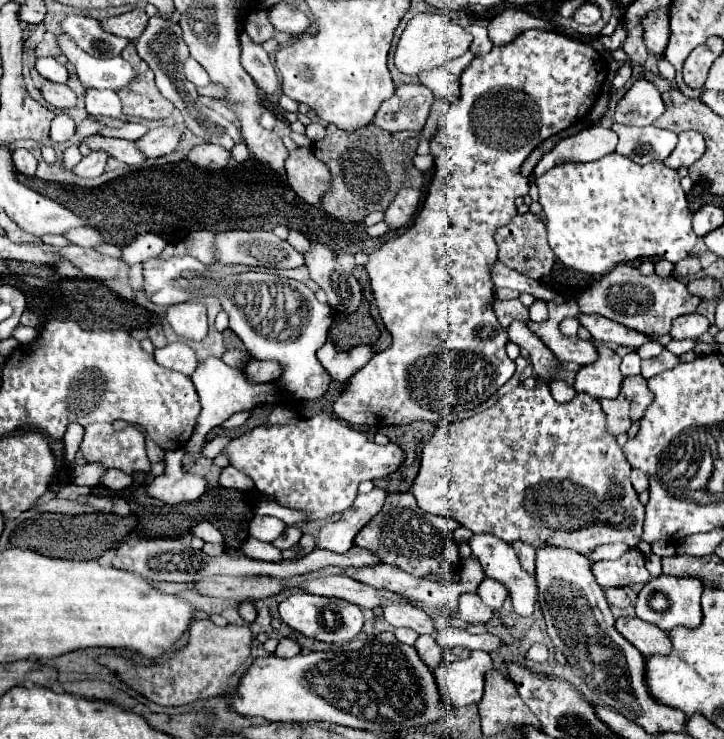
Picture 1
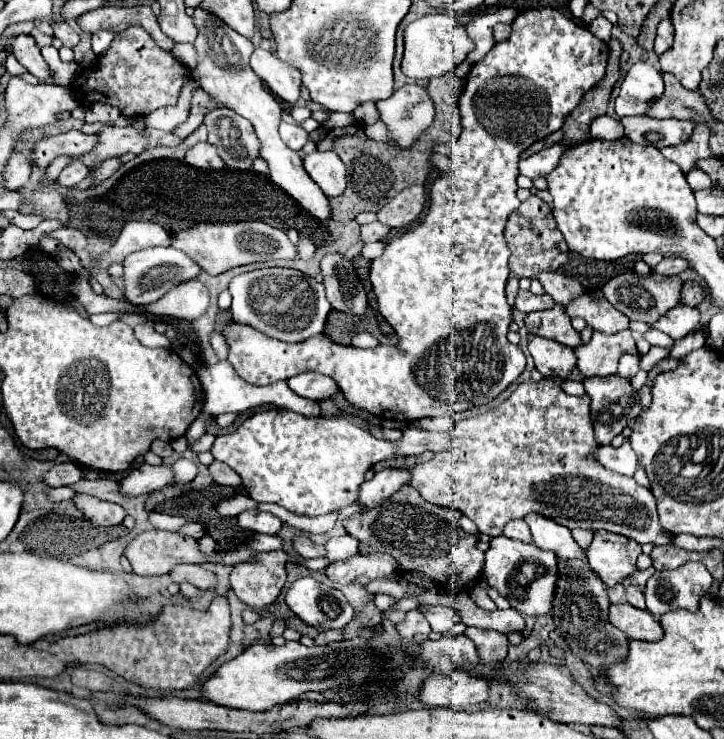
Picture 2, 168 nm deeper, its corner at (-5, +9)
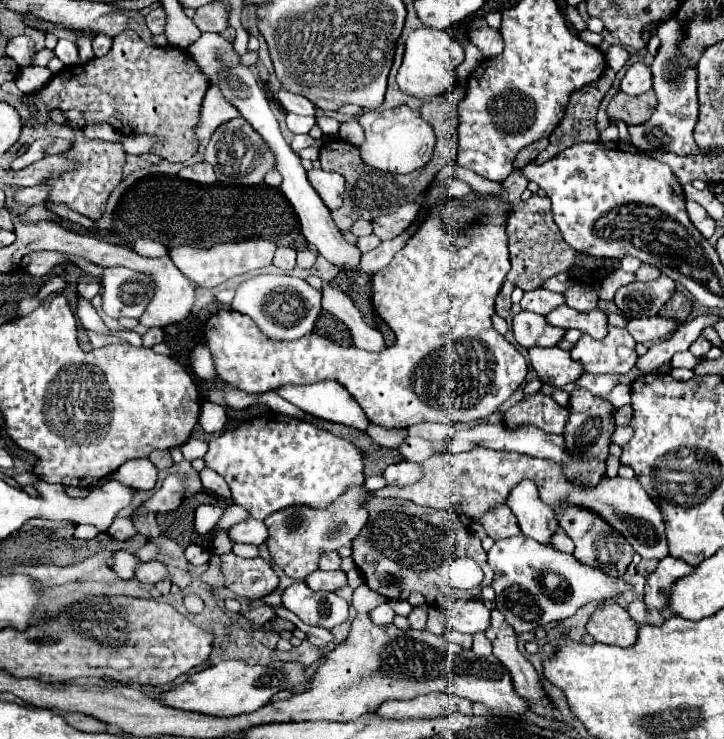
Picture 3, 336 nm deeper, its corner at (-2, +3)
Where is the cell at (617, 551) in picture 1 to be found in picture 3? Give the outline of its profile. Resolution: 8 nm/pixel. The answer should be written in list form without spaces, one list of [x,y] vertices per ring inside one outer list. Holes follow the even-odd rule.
[[[556,530],[556,534],[552,536],[552,540],[550,540],[552,544],[554,544],[554,548],[558,548],[558,550],[562,550],[562,552],[572,552],[574,548],[574,544],[570,542],[570,538],[566,538],[564,534],[562,534],[562,530]]]

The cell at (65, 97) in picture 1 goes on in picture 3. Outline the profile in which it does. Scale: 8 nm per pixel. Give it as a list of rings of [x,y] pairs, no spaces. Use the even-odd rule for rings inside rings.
[[[12,36],[8,40],[8,46],[6,46],[6,56],[14,58],[18,62],[18,66],[28,66],[32,56],[34,56],[34,42],[28,38],[28,36]]]

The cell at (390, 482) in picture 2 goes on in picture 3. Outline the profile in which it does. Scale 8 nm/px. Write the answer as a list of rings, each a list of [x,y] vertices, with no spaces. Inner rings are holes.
[[[402,460],[398,464],[392,464],[386,468],[384,478],[388,484],[398,484],[398,486],[406,486],[406,484],[414,484],[422,478],[422,466],[416,462],[408,462]]]

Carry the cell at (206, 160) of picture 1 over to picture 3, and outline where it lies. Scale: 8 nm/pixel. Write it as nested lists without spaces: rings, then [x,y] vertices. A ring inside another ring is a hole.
[[[200,162],[200,164],[194,164],[194,166],[182,168],[180,178],[190,180],[190,182],[198,182],[198,184],[214,184],[216,174],[214,174],[212,166],[206,166],[204,162]]]

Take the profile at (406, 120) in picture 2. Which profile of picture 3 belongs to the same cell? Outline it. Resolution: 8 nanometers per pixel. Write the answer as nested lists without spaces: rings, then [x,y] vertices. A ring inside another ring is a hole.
[[[400,106],[394,110],[384,112],[368,112],[358,118],[366,138],[358,146],[362,160],[378,170],[384,172],[396,172],[396,174],[408,174],[418,168],[422,168],[434,152],[434,132],[432,128],[420,118],[418,112],[410,110],[408,106]]]

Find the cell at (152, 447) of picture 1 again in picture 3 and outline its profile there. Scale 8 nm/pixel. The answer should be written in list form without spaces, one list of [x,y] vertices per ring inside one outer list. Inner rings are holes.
[[[154,450],[148,460],[158,468],[158,470],[164,470],[164,468],[170,468],[174,462],[170,458],[170,452],[168,450]]]

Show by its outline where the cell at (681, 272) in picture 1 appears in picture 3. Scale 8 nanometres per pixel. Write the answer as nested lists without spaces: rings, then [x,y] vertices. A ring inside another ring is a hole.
[[[642,264],[642,266],[636,270],[634,276],[636,276],[636,280],[646,282],[646,280],[654,280],[654,278],[658,278],[658,276],[660,276],[660,270],[654,268],[654,266],[650,266],[650,264]]]

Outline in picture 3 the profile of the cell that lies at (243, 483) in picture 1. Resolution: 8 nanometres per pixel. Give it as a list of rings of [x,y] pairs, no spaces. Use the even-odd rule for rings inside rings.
[[[204,468],[200,472],[200,478],[202,478],[202,486],[206,492],[214,492],[222,500],[230,500],[230,488],[226,486],[226,480],[220,478],[220,474],[214,474],[210,468]]]

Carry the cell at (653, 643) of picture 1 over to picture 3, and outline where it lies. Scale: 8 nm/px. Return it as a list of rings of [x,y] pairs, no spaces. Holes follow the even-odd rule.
[[[602,602],[586,622],[586,632],[596,642],[612,646],[632,646],[636,630],[636,622],[616,602]]]

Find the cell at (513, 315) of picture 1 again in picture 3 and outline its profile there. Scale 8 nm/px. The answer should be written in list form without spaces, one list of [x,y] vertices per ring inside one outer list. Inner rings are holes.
[[[538,288],[532,292],[524,292],[524,298],[520,302],[520,306],[528,312],[536,312],[536,314],[548,314],[550,310],[558,308],[560,304],[564,304],[564,294],[560,292],[550,292],[546,288]]]

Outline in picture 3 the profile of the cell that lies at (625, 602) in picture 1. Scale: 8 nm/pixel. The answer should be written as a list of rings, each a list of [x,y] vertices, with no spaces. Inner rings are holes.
[[[634,600],[634,602],[630,602],[630,606],[628,606],[628,614],[630,614],[632,620],[634,620],[636,624],[640,624],[640,626],[644,626],[644,624],[662,626],[662,624],[666,622],[666,618],[662,616],[662,612],[658,612],[658,610],[648,610],[646,604],[644,604],[642,600]]]

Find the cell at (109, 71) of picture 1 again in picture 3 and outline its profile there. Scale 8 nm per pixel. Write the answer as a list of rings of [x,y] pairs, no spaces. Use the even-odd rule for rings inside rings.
[[[67,39],[58,40],[58,44],[54,48],[54,54],[58,56],[65,66],[75,66],[79,63],[78,48]]]

